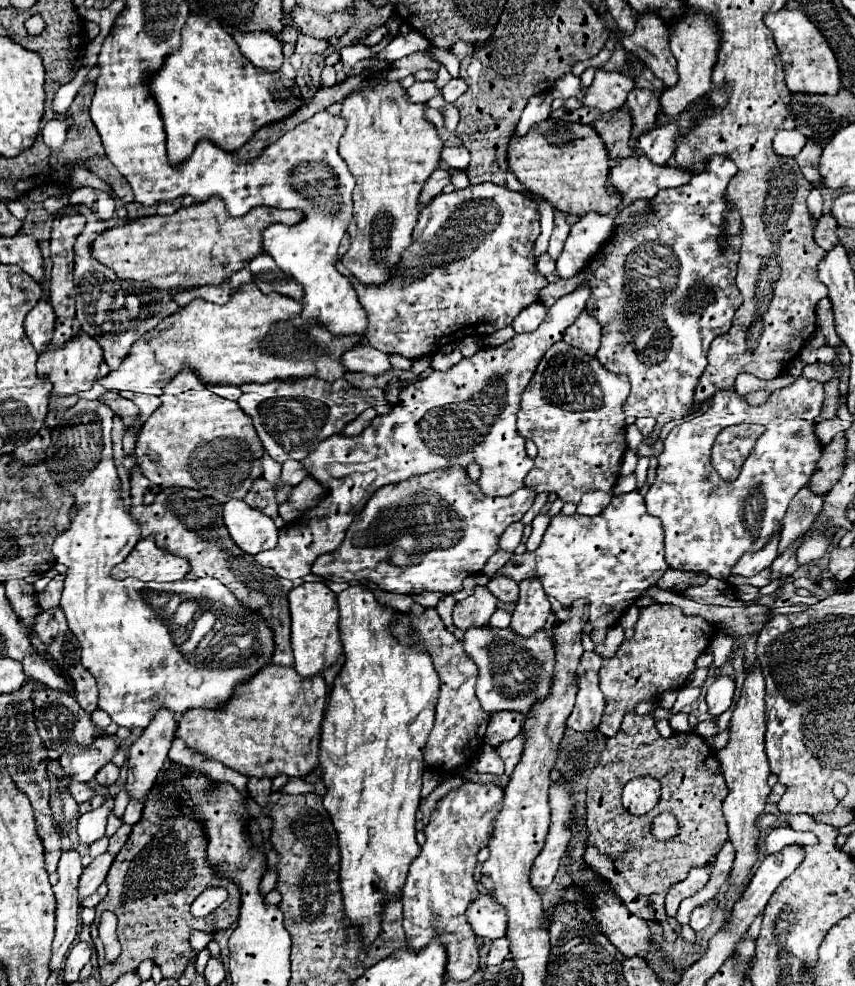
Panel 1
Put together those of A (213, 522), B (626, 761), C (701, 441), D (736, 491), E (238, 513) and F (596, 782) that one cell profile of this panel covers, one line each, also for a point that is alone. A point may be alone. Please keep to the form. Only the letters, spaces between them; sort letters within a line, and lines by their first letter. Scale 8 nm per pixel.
A
B F
C D
E

